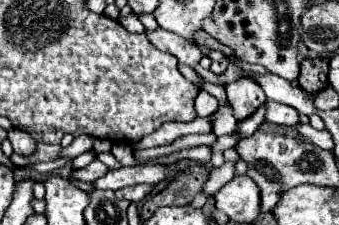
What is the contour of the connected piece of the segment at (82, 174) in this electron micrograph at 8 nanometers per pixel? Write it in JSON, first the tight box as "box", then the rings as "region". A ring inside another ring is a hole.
{"box":[71,159,107,181],"region":[[[95,159],[93,163],[89,163],[87,167],[83,169],[73,169],[71,171],[71,179],[77,179],[77,181],[95,181],[97,177],[103,177],[103,173],[107,173],[107,165],[103,165],[99,159]]]}

